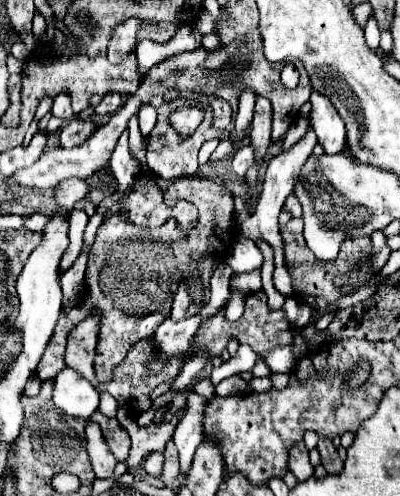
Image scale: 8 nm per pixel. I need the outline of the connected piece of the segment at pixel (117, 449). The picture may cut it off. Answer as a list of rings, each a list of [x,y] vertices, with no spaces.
[[[99,411],[93,413],[93,421],[101,425],[101,431],[103,431],[105,443],[109,445],[109,451],[111,451],[119,461],[125,461],[125,459],[127,459],[127,453],[129,453],[129,443],[131,443],[127,431],[117,423],[117,419],[107,419],[107,417],[101,415]]]

